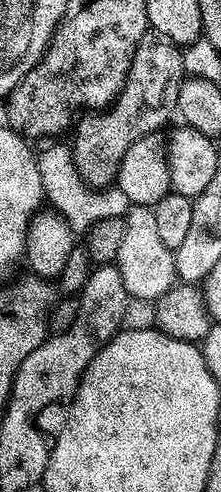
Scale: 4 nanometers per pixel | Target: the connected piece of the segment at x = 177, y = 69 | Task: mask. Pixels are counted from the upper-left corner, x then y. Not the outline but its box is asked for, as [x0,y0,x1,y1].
[69,31,184,191]

